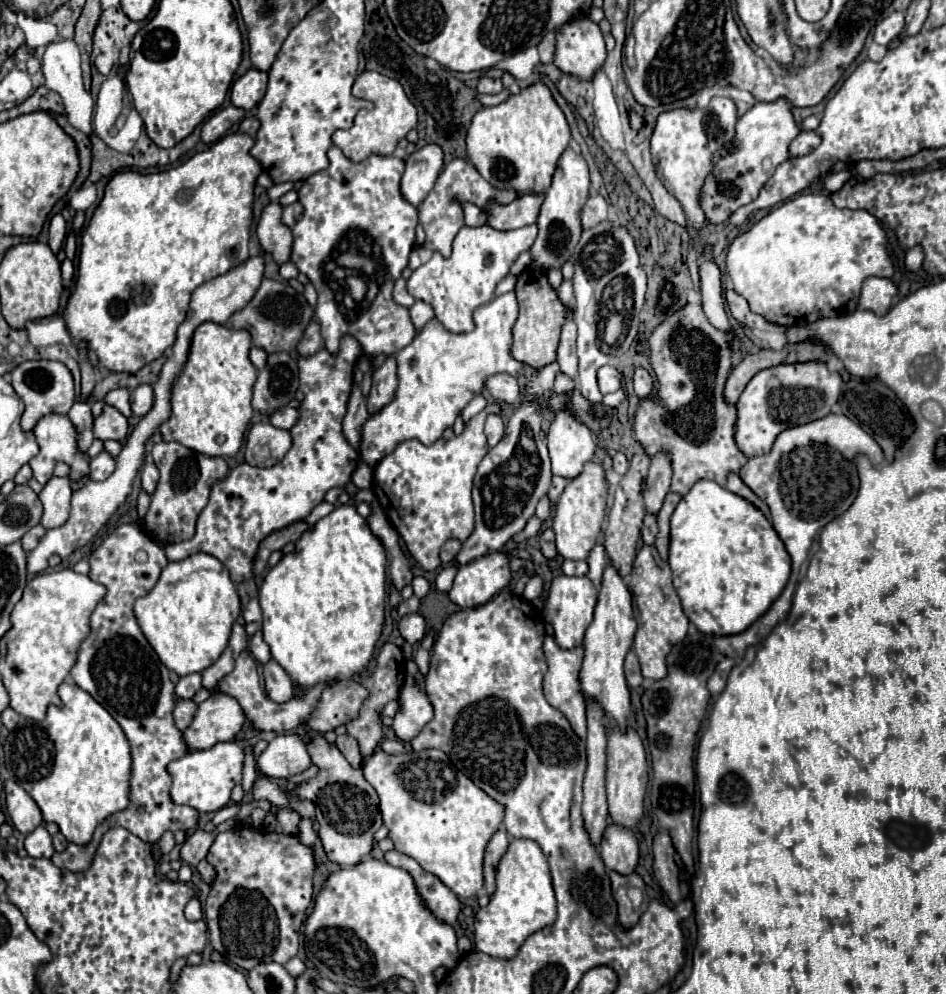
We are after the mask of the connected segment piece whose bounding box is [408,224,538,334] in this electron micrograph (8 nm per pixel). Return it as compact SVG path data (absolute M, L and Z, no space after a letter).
M464 226L452 244L452 256L442 258L438 252L414 270L414 274L408 280L408 292L426 304L434 308L436 318L442 322L442 326L454 334L470 332L474 328L472 312L490 302L494 296L496 284L510 272L510 266L522 254L524 250L530 250L534 240L538 236L538 226L524 226L518 230L498 232L490 226L480 228L468 228Z

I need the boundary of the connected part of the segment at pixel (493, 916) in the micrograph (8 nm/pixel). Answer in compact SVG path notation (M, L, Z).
M514 838L496 866L496 890L488 906L474 916L474 944L480 952L498 958L512 958L522 942L556 920L556 898L552 890L546 856L534 840Z

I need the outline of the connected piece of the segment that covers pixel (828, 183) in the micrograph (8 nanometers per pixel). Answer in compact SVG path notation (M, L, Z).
M840 170L840 172L836 172L836 174L826 176L826 178L824 178L824 190L830 192L830 194L836 192L836 190L840 190L850 176L852 176L852 174L850 174L848 170Z

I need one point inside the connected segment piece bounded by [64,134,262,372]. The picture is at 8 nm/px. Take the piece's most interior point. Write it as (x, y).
(148, 246)

